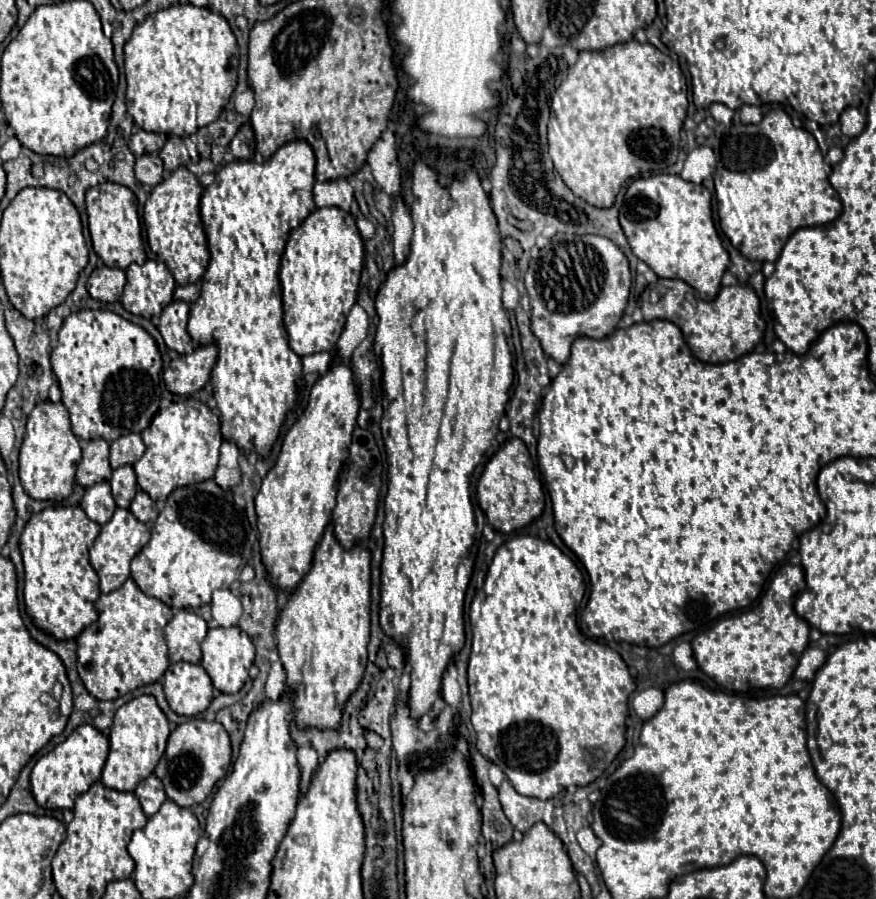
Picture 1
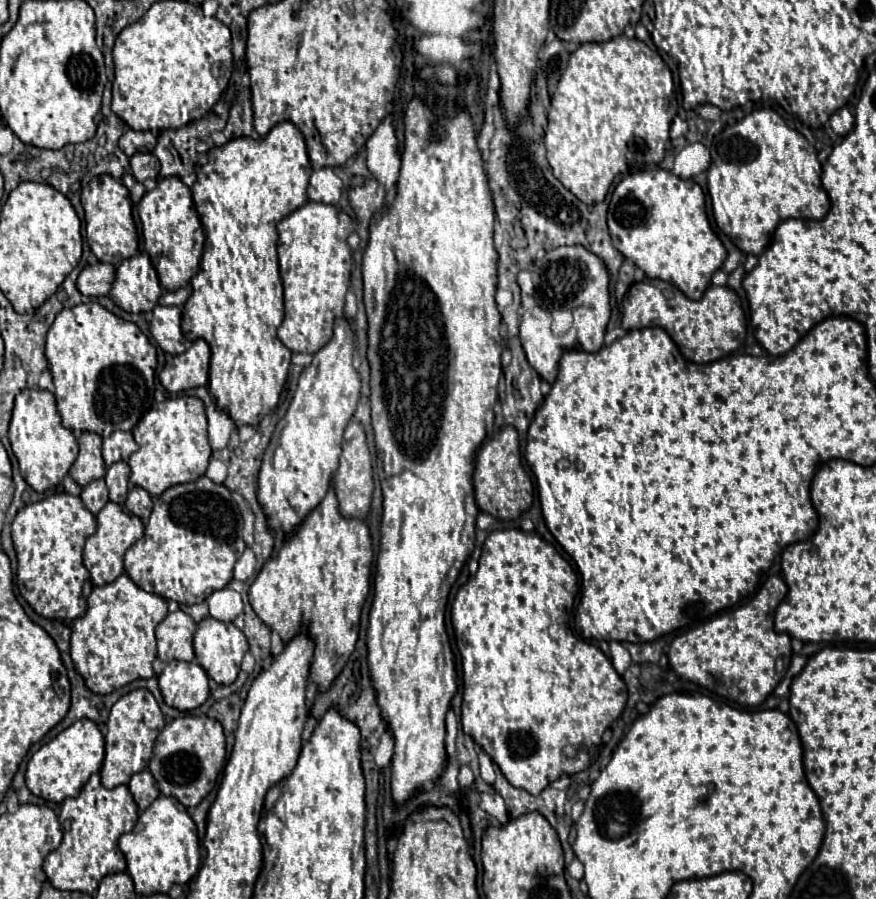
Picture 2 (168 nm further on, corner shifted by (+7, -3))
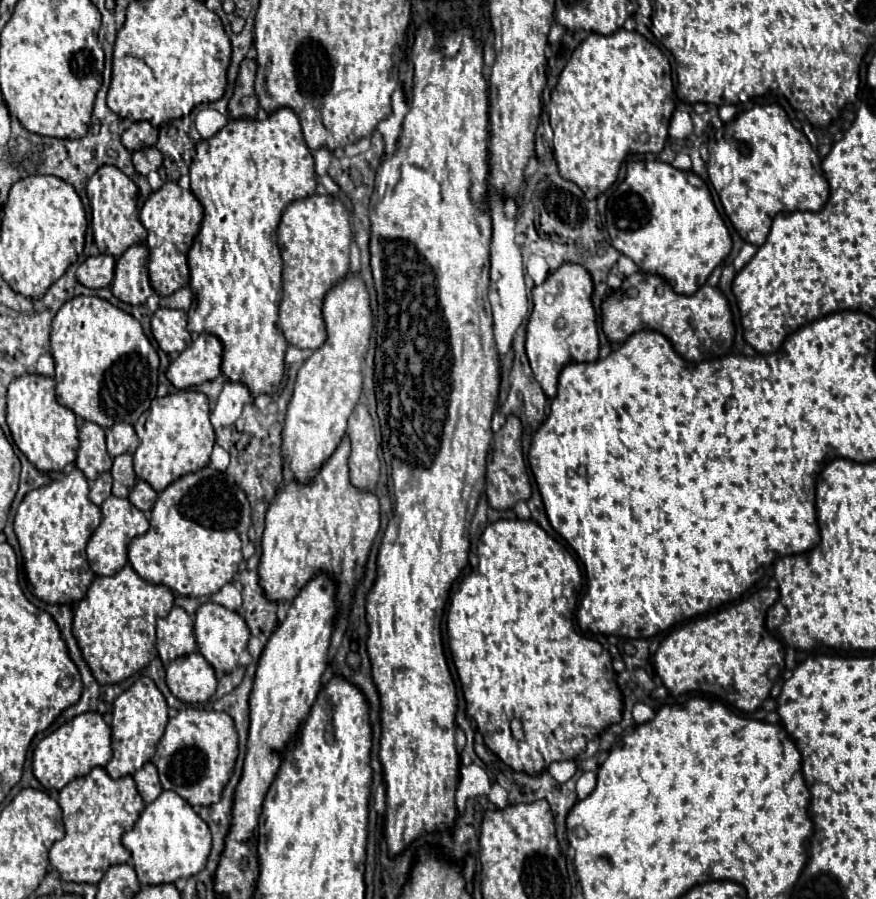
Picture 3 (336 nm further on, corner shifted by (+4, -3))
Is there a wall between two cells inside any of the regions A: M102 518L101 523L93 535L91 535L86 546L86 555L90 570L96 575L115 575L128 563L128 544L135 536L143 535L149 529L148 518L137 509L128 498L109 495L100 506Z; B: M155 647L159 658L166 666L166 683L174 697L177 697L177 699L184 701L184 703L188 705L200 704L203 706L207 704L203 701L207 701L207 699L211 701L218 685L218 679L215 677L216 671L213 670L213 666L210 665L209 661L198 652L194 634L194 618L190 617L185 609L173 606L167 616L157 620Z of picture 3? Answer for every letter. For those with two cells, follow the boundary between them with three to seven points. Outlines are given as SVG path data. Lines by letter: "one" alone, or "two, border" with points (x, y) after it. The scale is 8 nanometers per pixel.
A: one
B: two, border (197, 652), (177, 656), (167, 666)

